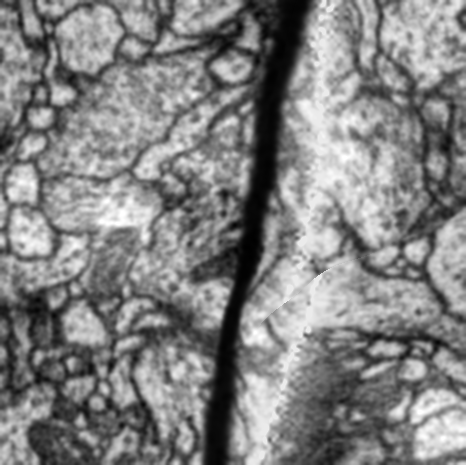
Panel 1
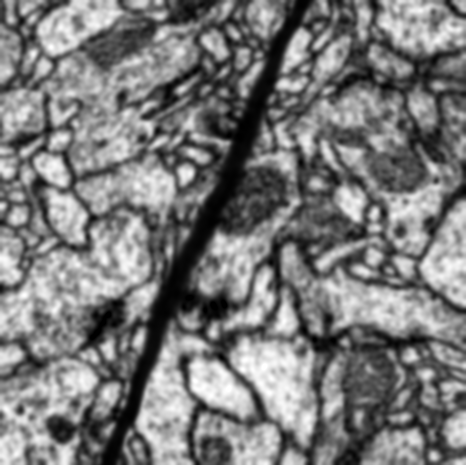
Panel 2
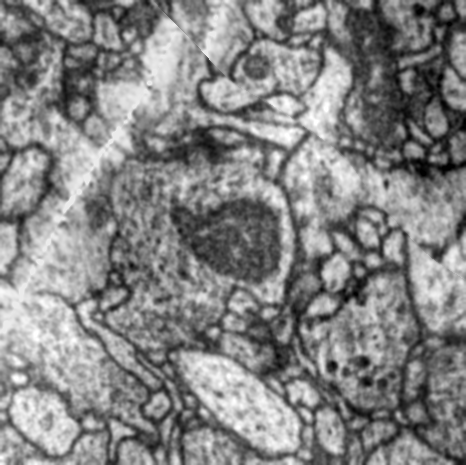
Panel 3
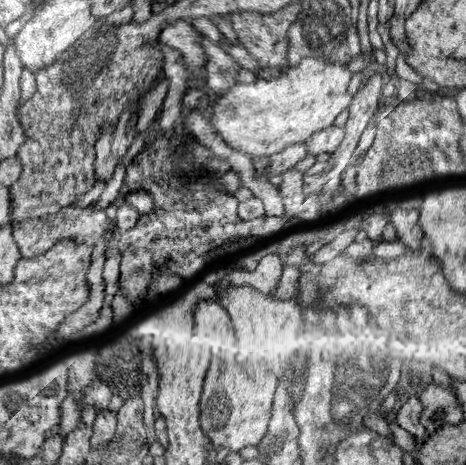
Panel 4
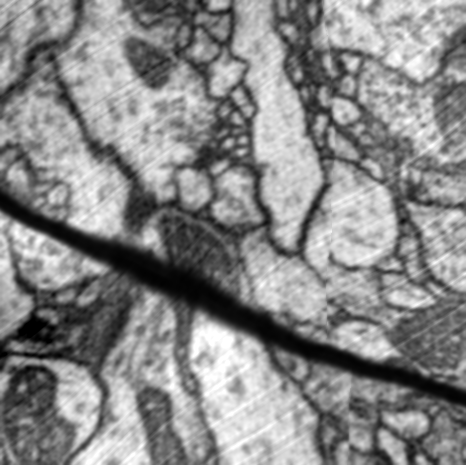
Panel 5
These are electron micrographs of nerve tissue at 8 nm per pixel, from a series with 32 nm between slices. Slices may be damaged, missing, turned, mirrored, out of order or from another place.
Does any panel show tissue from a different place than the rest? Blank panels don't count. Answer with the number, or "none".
5

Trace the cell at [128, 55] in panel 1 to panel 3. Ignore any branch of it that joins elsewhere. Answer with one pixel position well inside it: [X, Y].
[90, 422]

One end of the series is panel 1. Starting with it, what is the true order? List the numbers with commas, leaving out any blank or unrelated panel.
1, 3, 2, 4

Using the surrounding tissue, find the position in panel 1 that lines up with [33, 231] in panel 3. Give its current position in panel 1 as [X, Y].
[48, 201]

